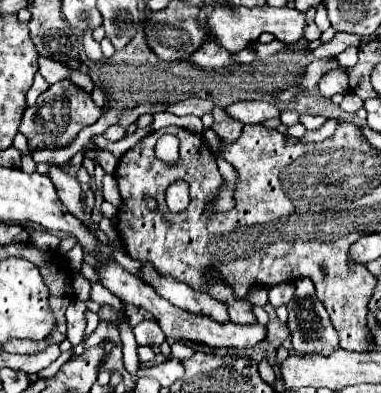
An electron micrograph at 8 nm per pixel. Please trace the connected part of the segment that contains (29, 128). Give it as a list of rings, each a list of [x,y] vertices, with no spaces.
[[[60,80],[52,84],[46,92],[42,92],[34,104],[34,108],[26,108],[20,132],[28,138],[30,150],[38,148],[62,148],[72,142],[72,138],[88,124],[94,124],[102,116],[102,108],[92,100],[92,96],[86,96],[82,88],[74,88],[70,80]]]

